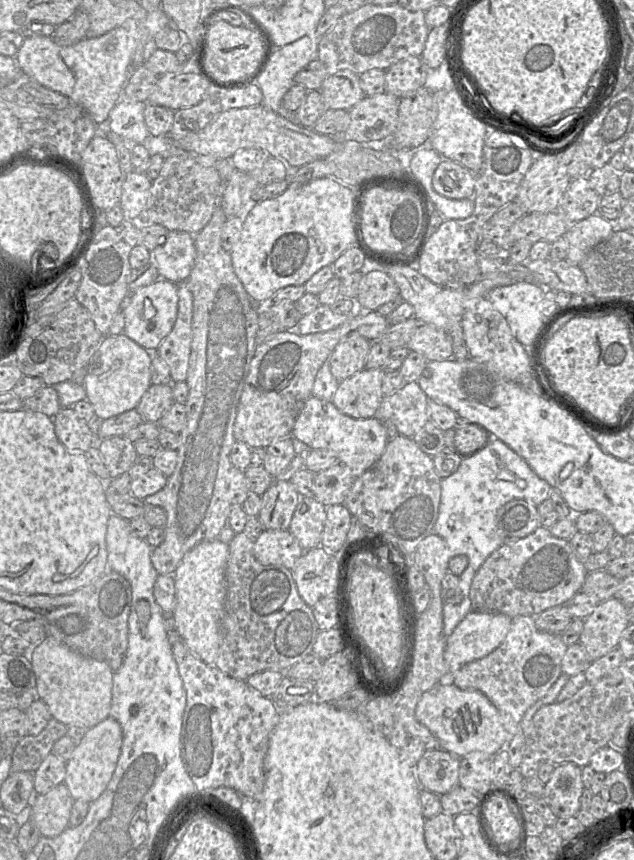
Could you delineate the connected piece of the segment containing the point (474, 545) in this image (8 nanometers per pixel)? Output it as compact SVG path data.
M493 438L488 447L472 457L464 458L459 468L452 475L441 479L441 499L434 533L445 541L452 552L452 557L465 555L469 560L467 568L459 575L459 588L463 593L461 603L459 605L443 604L443 627L445 634L450 635L459 622L473 610L469 598L473 578L485 560L503 544L497 529L496 515L498 510L514 499L523 499L539 505L549 499L551 490L552 486L547 481L542 479L514 450L497 438Z

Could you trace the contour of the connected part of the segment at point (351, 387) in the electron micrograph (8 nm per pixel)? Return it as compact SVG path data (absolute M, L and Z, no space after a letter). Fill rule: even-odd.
M363 369L339 383L332 403L342 413L355 418L374 418L384 397L383 370Z

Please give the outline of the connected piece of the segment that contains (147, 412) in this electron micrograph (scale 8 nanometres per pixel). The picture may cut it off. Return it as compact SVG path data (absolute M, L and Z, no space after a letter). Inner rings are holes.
M172 384L151 385L142 396L136 410L143 421L158 424L174 402Z

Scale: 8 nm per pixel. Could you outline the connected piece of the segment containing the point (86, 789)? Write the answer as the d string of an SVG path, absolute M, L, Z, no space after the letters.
M108 717L89 728L66 763L64 784L76 799L91 803L98 799L109 785L121 753L123 734L120 724Z

